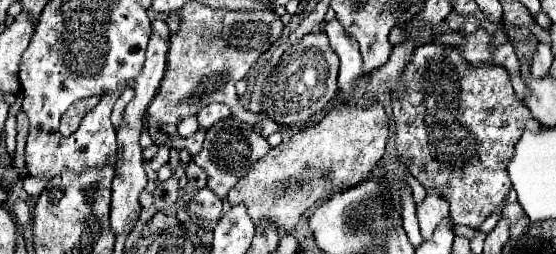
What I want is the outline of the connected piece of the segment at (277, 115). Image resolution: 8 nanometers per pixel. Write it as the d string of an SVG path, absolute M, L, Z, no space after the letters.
M309 32L307 36L303 36L303 40L285 50L277 68L265 80L263 86L265 116L285 126L307 124L337 94L337 72L339 72L339 58L331 50L327 34Z

